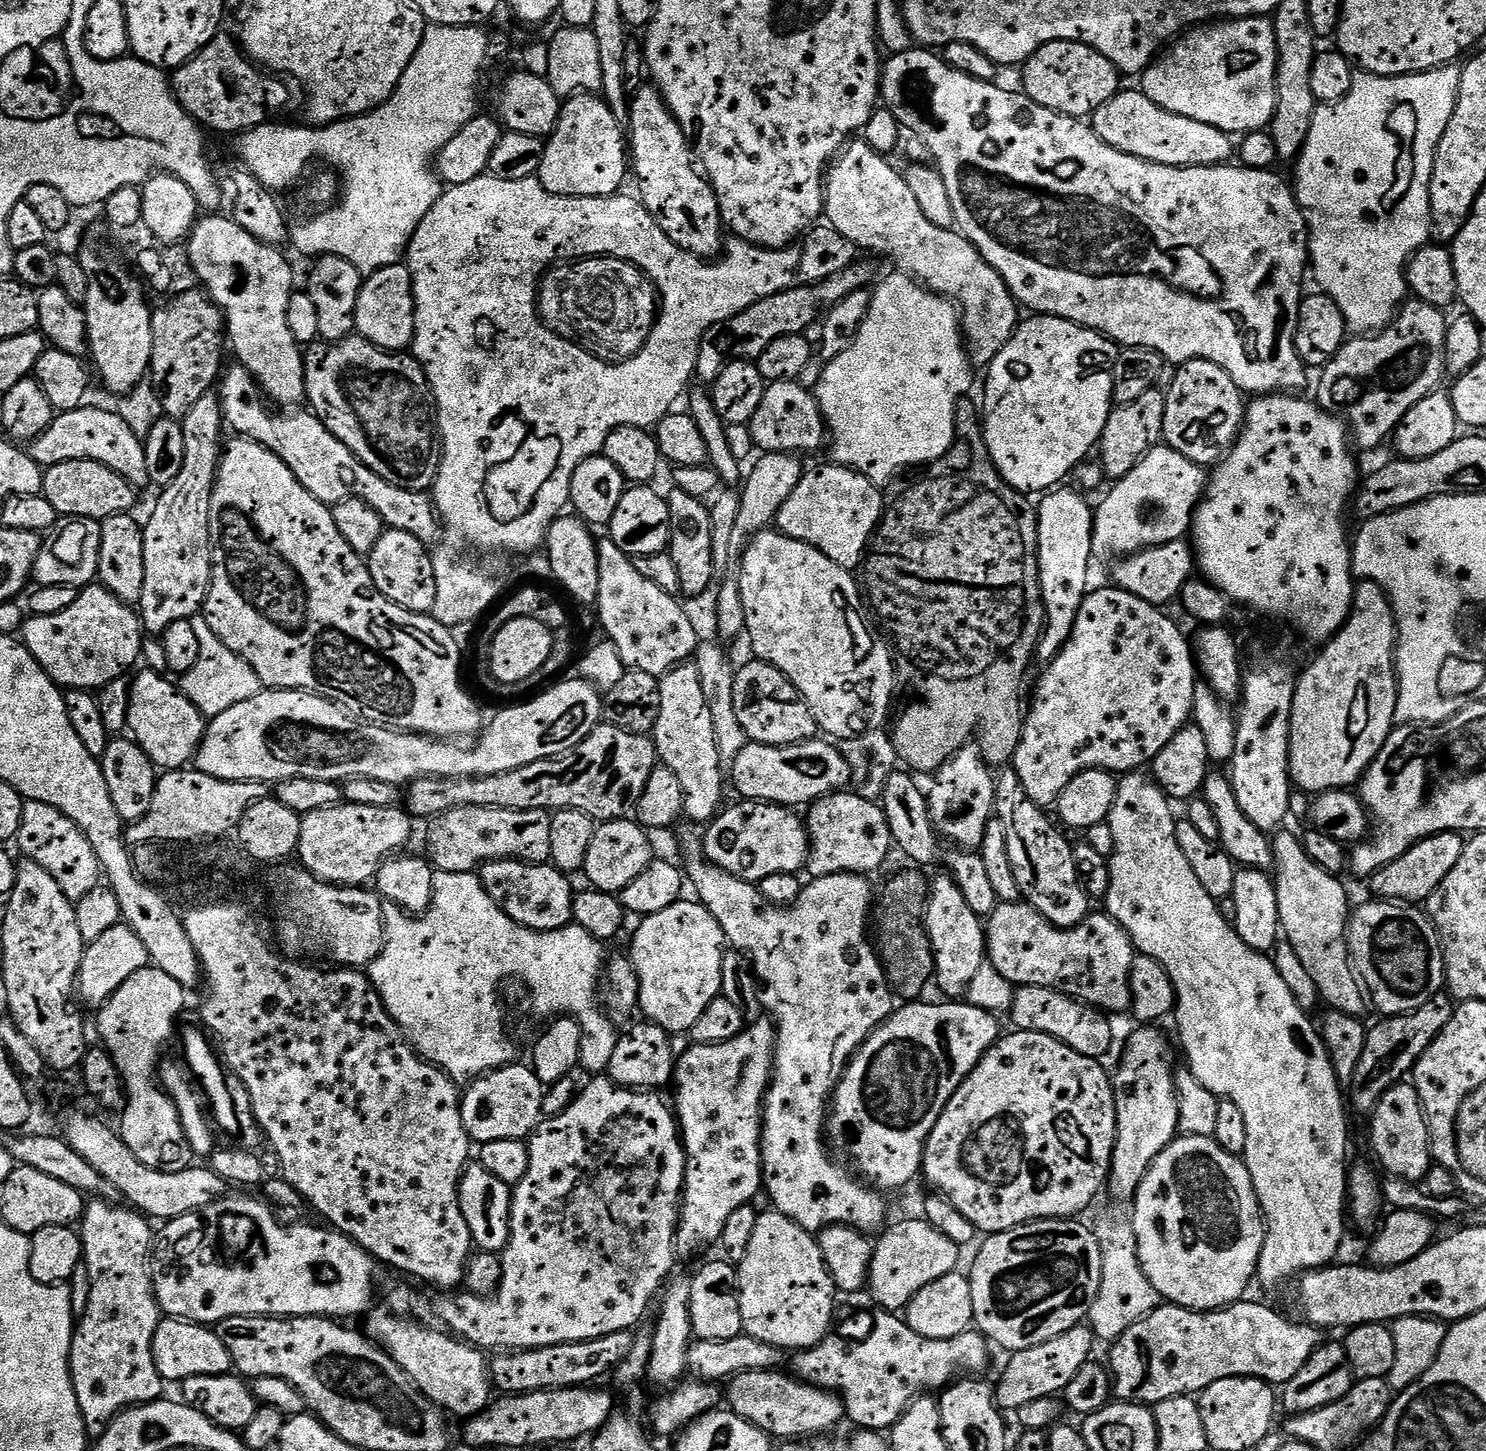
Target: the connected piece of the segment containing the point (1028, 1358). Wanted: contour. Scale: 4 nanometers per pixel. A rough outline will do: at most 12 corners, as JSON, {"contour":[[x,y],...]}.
{"contour":[[1074,1325],[1011,1353],[994,1388],[1018,1410],[1059,1397],[1093,1359],[1096,1333]]}

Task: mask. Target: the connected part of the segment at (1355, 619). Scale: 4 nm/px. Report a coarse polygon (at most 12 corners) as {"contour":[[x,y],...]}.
{"contour":[[1360,580],[1299,673],[1288,772],[1359,785],[1396,720],[1396,618]]}

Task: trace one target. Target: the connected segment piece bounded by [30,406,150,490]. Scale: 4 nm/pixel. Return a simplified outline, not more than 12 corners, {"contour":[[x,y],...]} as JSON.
{"contour":[[116,410],[59,413],[30,455],[44,468],[102,462],[150,484],[144,441]]}

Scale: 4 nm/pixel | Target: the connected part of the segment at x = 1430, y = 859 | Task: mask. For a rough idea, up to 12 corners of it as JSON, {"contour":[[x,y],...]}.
{"contour":[[1465,837],[1420,840],[1370,877],[1377,897],[1416,906],[1454,870]]}

